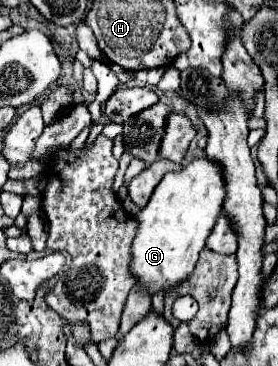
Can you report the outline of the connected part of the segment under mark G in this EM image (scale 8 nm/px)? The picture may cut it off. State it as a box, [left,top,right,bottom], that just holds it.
[130,157,226,295]

